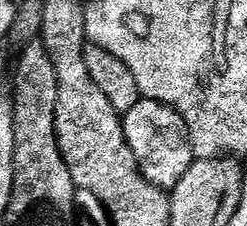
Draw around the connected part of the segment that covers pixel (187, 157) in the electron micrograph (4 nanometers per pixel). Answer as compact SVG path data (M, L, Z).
M142 99L123 114L123 124L127 143L139 163L141 174L161 189L171 191L175 188L195 160L189 132L179 114L163 103Z

